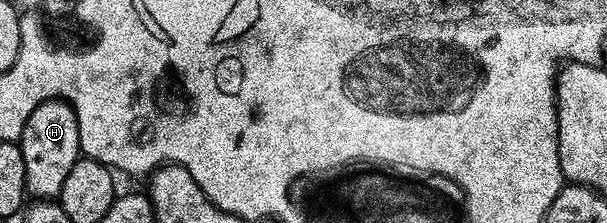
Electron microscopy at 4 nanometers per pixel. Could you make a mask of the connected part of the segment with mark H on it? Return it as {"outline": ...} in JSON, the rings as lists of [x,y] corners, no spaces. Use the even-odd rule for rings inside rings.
{"outline":[[[48,99],[26,121],[19,137],[22,157],[26,161],[26,185],[28,195],[40,201],[52,201],[59,196],[62,184],[82,156],[78,117],[74,109],[63,99]]]}

